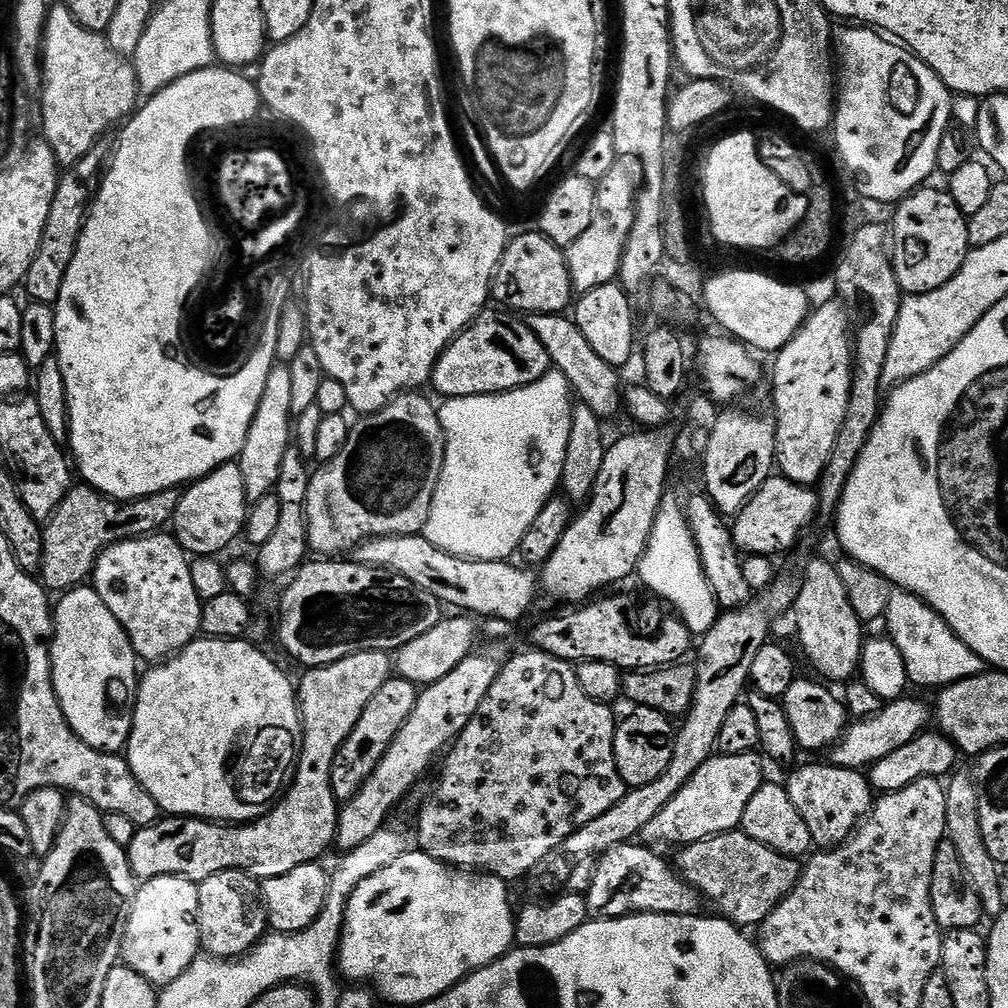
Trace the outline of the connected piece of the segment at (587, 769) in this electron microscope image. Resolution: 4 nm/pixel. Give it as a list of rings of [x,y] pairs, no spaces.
[[[527,651],[515,653],[504,663],[490,694],[482,698],[474,718],[447,749],[440,781],[416,820],[419,851],[441,864],[483,872],[505,882],[519,881],[538,862],[563,849],[574,830],[606,814],[610,806],[624,800],[626,791],[614,758],[618,720],[612,717],[613,709],[586,698],[569,661]]]

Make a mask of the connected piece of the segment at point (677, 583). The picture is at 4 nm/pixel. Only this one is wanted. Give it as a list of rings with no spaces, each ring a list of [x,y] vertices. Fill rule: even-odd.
[[[672,494],[665,495],[660,504],[648,545],[640,559],[639,576],[654,595],[665,600],[663,603],[679,616],[681,622],[692,631],[693,637],[705,636],[720,616],[722,609],[710,590],[710,582],[706,582],[694,534],[688,525],[681,501],[676,501]]]

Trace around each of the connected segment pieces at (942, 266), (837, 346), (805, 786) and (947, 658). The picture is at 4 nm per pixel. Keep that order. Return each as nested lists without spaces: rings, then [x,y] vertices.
[[[921,186],[910,196],[904,197],[895,205],[896,213],[892,216],[890,224],[890,255],[892,269],[898,278],[901,293],[910,296],[921,296],[930,290],[938,290],[938,286],[946,286],[954,274],[969,259],[968,221],[958,210],[954,198],[943,187],[928,188]]]
[[[835,303],[813,307],[798,334],[775,353],[776,365],[772,372],[770,368],[776,407],[775,467],[790,482],[805,486],[819,485],[850,402],[854,332],[843,303]]]
[[[825,762],[825,764],[804,764],[801,768],[793,767],[786,779],[786,787],[790,794],[790,802],[794,802],[798,814],[802,814],[806,827],[810,829],[810,838],[817,849],[827,850],[844,843],[858,825],[872,811],[874,792],[870,787],[870,780],[863,771],[855,768],[839,768],[837,764]]]
[[[894,590],[882,617],[882,624],[888,627],[886,636],[898,648],[905,660],[905,670],[909,685],[939,690],[949,684],[965,680],[985,671],[984,659],[966,642],[954,634],[951,626],[922,598],[912,592]]]

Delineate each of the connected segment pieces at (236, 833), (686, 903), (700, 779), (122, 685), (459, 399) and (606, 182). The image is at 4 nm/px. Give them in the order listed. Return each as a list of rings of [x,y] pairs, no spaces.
[[[359,652],[321,668],[309,668],[303,674],[305,676],[298,680],[301,730],[298,759],[294,765],[294,775],[280,799],[268,809],[266,815],[258,817],[257,820],[249,820],[247,824],[231,825],[211,820],[197,820],[190,816],[168,816],[145,828],[137,828],[134,842],[130,842],[126,850],[137,881],[143,882],[163,876],[185,876],[187,880],[199,882],[222,870],[242,870],[263,882],[270,878],[278,878],[282,874],[290,874],[294,866],[319,861],[320,855],[328,847],[333,847],[338,815],[338,801],[332,792],[334,758],[342,742],[346,742],[350,730],[354,730],[358,718],[362,718],[362,710],[366,710],[370,698],[374,698],[374,694],[382,690],[387,680],[393,679],[394,660],[386,652]]]
[[[640,842],[614,846],[595,861],[592,881],[583,893],[586,910],[594,920],[617,920],[635,912],[678,914],[695,916],[701,911],[702,897],[699,890],[685,882],[671,863],[659,856],[659,851]]]
[[[751,752],[733,756],[712,755],[696,771],[694,778],[690,778],[690,782],[686,782],[686,786],[682,786],[682,790],[678,790],[678,794],[674,794],[666,806],[662,806],[662,814],[646,825],[642,833],[643,843],[660,846],[656,844],[665,840],[668,844],[683,846],[739,829],[746,802],[754,798],[762,783],[759,759],[759,755]]]
[[[77,586],[59,597],[60,605],[54,608],[54,627],[50,641],[52,654],[52,685],[56,691],[58,702],[62,706],[62,714],[66,722],[74,730],[74,734],[82,742],[86,742],[99,752],[119,753],[128,743],[128,735],[132,732],[132,711],[136,709],[136,690],[138,657],[126,630],[110,614],[110,606],[102,602],[102,598],[91,586]]]
[[[550,370],[530,386],[491,396],[457,396],[443,403],[438,411],[444,431],[444,465],[422,535],[463,560],[507,561],[517,555],[530,522],[560,488],[566,442],[570,442],[573,390],[562,373]]]
[[[617,162],[610,174],[604,176],[602,186],[597,187],[594,218],[590,218],[586,234],[582,234],[582,238],[575,240],[566,250],[573,293],[583,294],[596,290],[613,283],[620,275],[626,238],[630,238],[630,226],[634,226],[636,213],[638,176],[633,172],[627,172],[623,163]]]

